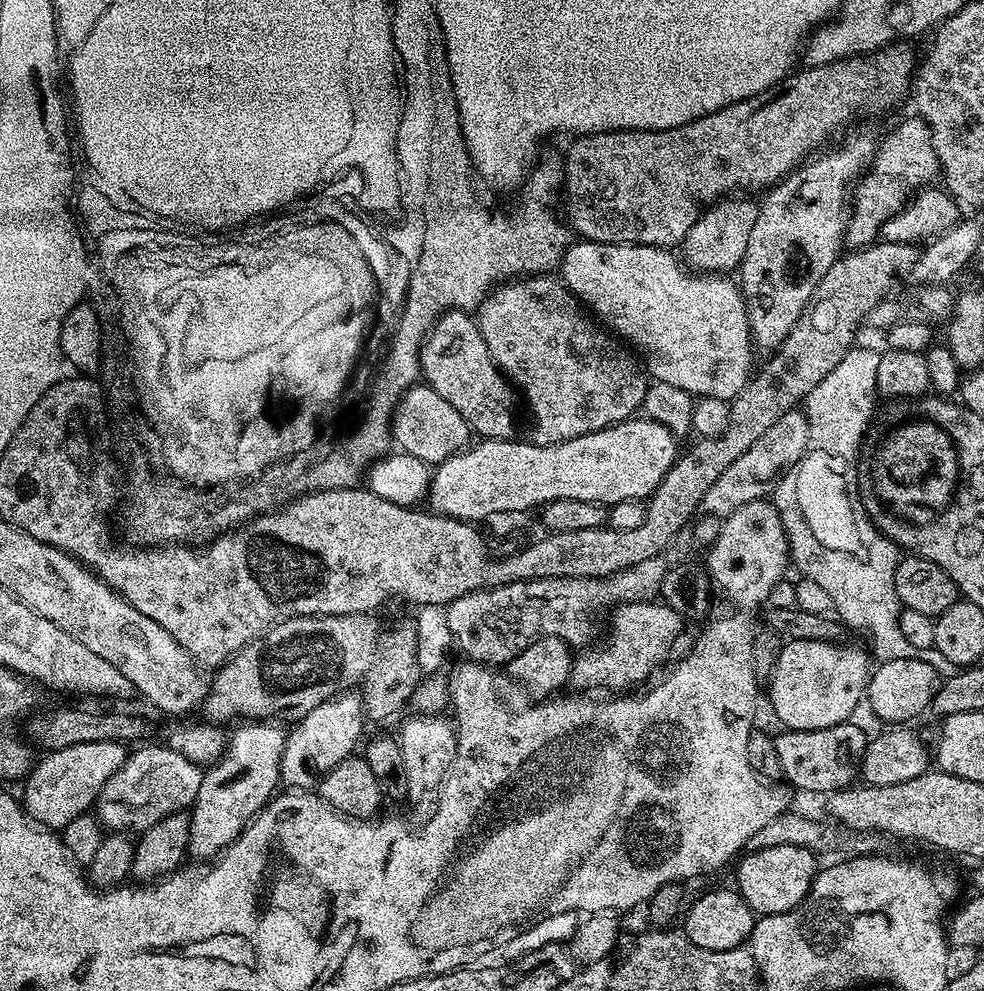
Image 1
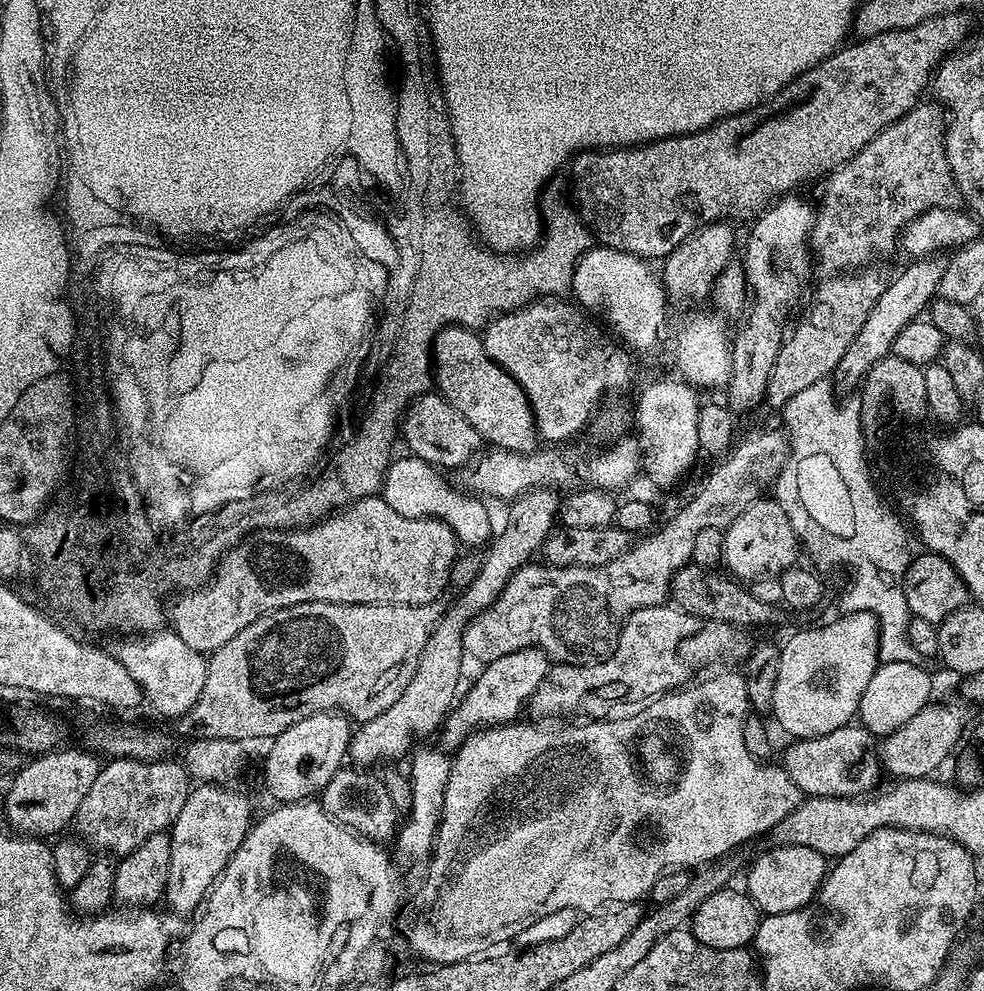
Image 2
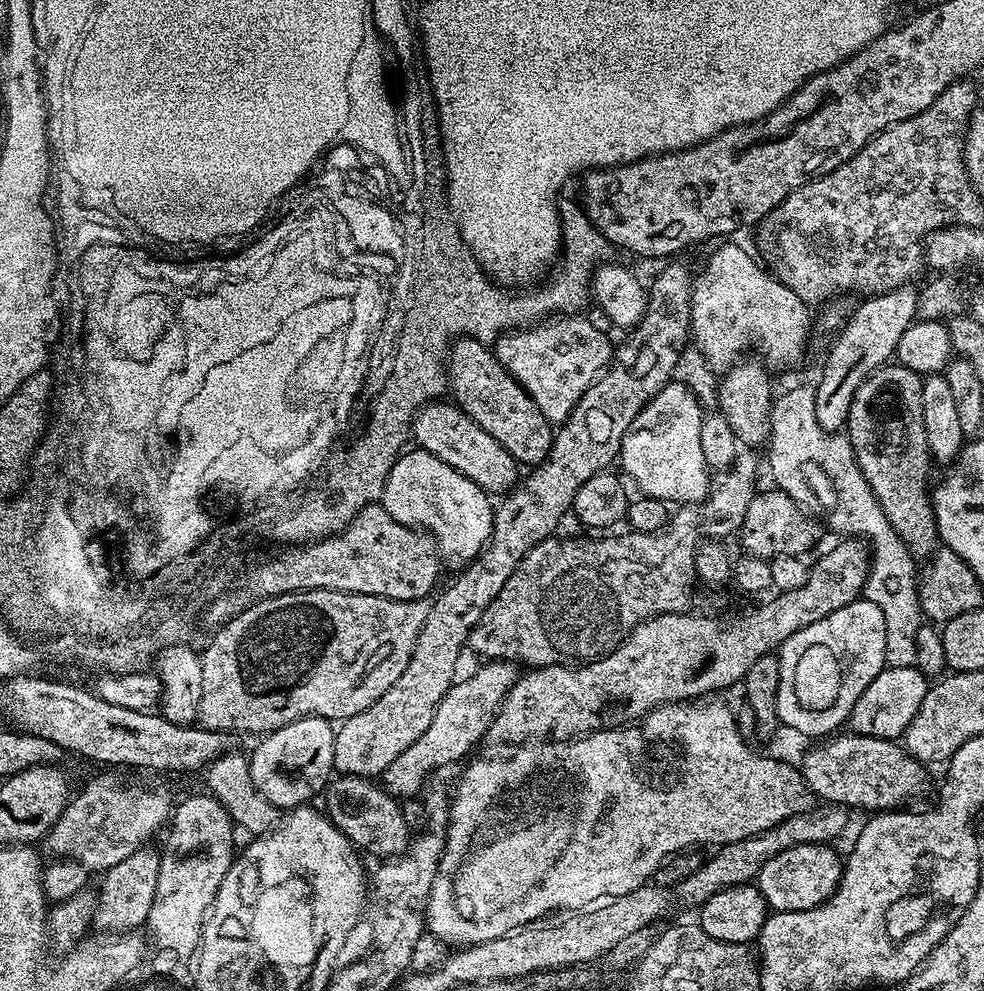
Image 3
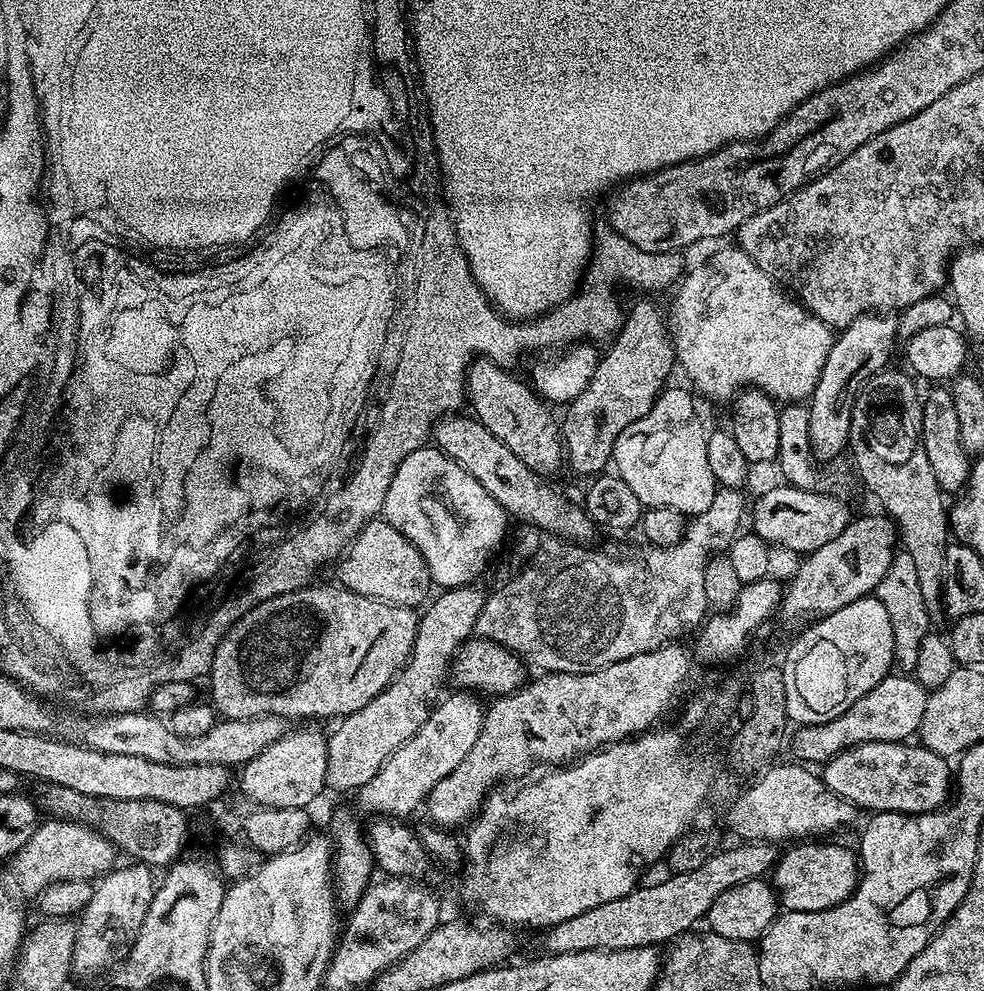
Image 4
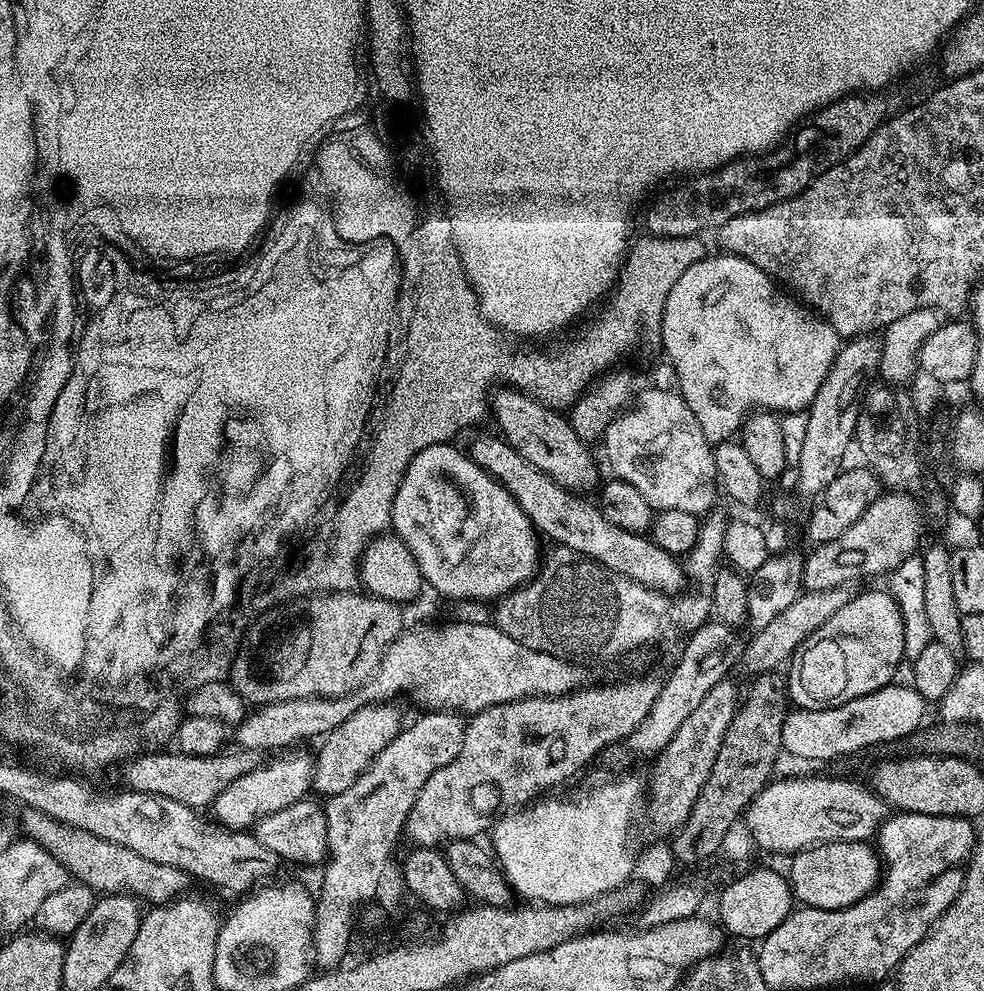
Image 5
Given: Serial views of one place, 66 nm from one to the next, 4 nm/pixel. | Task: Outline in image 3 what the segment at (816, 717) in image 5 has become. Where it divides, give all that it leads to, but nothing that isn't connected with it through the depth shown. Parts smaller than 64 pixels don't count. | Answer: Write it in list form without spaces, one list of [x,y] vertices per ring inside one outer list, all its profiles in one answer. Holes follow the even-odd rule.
[[[914,666],[911,668],[885,667],[883,672],[862,690],[862,698],[854,702],[852,712],[848,715],[851,731],[858,736],[873,736],[883,740],[896,740],[903,737],[906,726],[918,714],[918,706],[922,706],[922,698],[926,698],[930,684],[923,672]]]

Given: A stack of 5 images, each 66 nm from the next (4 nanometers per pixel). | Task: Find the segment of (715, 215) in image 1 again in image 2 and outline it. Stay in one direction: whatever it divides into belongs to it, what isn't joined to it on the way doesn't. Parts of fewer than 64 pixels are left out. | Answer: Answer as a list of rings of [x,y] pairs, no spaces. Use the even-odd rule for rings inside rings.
[[[717,222],[694,230],[671,252],[663,257],[662,281],[667,297],[673,305],[688,304],[691,300],[707,297],[722,270],[733,263],[732,251],[737,251],[736,232],[731,223]]]

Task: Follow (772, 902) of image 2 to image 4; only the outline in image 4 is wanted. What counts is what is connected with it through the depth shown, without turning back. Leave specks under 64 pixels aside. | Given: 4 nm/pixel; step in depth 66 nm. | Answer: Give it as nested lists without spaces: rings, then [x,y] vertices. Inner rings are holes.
[[[800,842],[777,860],[770,883],[779,903],[790,912],[817,912],[838,906],[852,897],[860,881],[860,861],[857,853],[840,844]]]

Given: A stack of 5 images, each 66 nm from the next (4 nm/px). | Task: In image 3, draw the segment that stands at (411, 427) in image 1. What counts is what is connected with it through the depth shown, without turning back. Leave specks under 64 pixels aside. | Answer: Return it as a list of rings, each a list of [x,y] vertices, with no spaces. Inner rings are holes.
[[[433,402],[421,408],[412,421],[413,441],[417,440],[419,451],[434,454],[434,458],[442,458],[446,466],[458,470],[466,478],[470,478],[477,486],[489,494],[507,494],[518,484],[516,468],[518,462],[508,453],[474,418],[467,416],[455,403]]]

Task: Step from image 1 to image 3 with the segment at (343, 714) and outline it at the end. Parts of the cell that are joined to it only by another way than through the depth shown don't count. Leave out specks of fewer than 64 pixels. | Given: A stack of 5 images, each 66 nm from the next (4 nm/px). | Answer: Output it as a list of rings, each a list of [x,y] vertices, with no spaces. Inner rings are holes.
[[[323,716],[303,717],[267,733],[250,752],[248,773],[254,786],[275,808],[291,810],[312,802],[328,787],[334,776],[333,721]]]

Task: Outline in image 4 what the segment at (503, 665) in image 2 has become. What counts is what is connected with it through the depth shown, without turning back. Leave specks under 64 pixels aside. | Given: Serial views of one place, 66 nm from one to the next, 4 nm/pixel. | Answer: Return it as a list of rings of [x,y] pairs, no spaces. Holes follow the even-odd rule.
[[[456,690],[453,696],[446,696],[433,707],[418,732],[383,763],[370,782],[357,791],[356,796],[364,811],[395,818],[413,815],[414,810],[427,801],[430,790],[434,790],[434,786],[438,786],[438,782],[442,782],[442,778],[446,778],[446,774],[450,774],[450,770],[458,767],[462,758],[470,754],[482,730],[485,705],[480,705],[479,695],[468,690]]]

